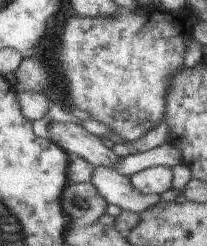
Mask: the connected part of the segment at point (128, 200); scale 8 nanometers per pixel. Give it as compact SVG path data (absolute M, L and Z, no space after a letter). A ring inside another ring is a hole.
M97 167L92 182L110 204L125 211L143 213L162 201L158 194L144 195L144 192L138 191L131 176L123 175L113 168Z

